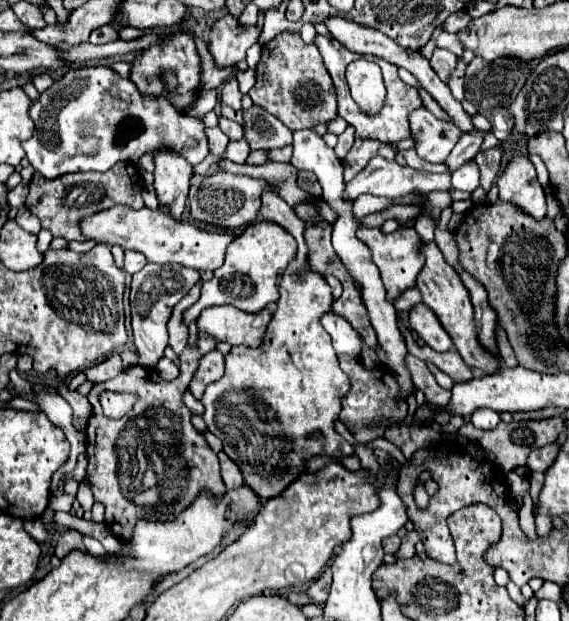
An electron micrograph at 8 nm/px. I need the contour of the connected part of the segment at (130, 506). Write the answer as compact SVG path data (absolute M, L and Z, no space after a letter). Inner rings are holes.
M199 333L199 337L201 339L195 349L185 347L185 351L181 353L181 373L177 379L165 381L159 377L159 373L153 367L135 365L135 367L123 369L115 379L109 379L105 383L95 383L87 395L87 399L93 407L93 415L91 415L91 419L87 423L87 431L85 431L87 459L89 459L85 481L93 489L95 499L105 505L105 525L119 539L131 539L131 531L133 531L137 519L153 519L153 521L155 519L173 519L199 495L201 489L215 491L215 495L225 493L225 483L223 483L221 471L219 471L219 459L213 453L213 449L207 445L203 433L195 431L195 427L191 425L191 411L185 407L185 403L181 399L183 391L187 389L187 385L199 365L199 359L207 351L215 349L215 341L209 335ZM105 389L117 391L117 393L135 393L139 397L139 401L121 419L109 419L103 415L101 405L99 405L99 395ZM149 469L151 469L151 485L145 481L149 477Z

